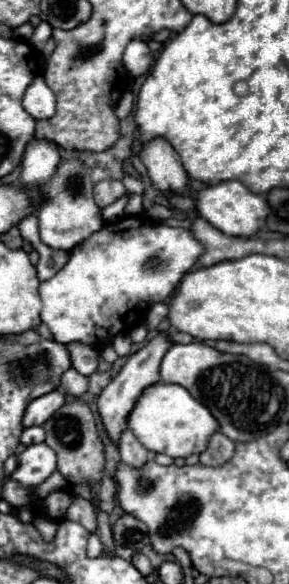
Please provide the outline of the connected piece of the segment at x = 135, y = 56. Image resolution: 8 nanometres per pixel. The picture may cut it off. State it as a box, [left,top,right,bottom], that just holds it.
[123,40,153,76]

